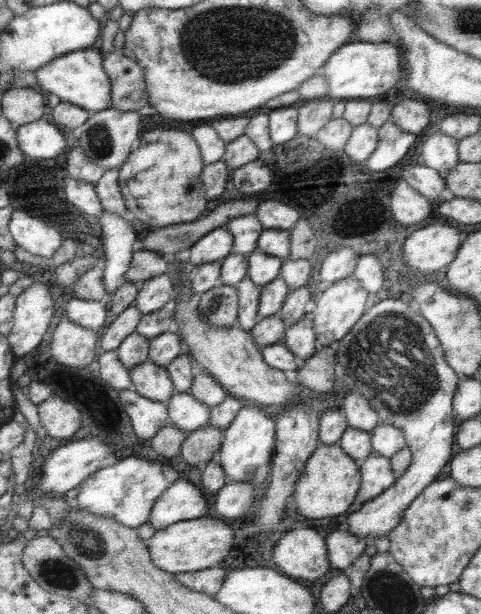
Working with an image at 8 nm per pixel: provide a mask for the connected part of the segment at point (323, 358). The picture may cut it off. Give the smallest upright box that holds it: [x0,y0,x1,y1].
[297,346,336,392]

